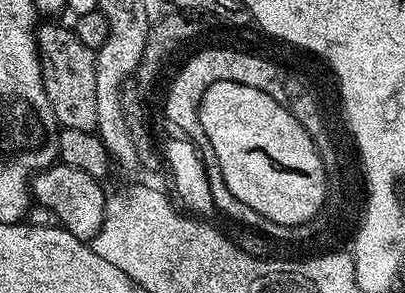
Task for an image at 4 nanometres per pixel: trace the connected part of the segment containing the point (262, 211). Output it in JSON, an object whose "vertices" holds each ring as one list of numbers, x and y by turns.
{"vertices":[[214,83,206,87,206,95,202,95,200,122,210,147,214,147,214,155,218,155,222,179,226,179,226,187,230,187,230,195,234,195,234,199,246,203,250,211,258,211,258,215,279,225,306,224,319,215,330,193,323,169,324,160,289,106,275,102,266,95,266,91,246,87,246,83]]}

